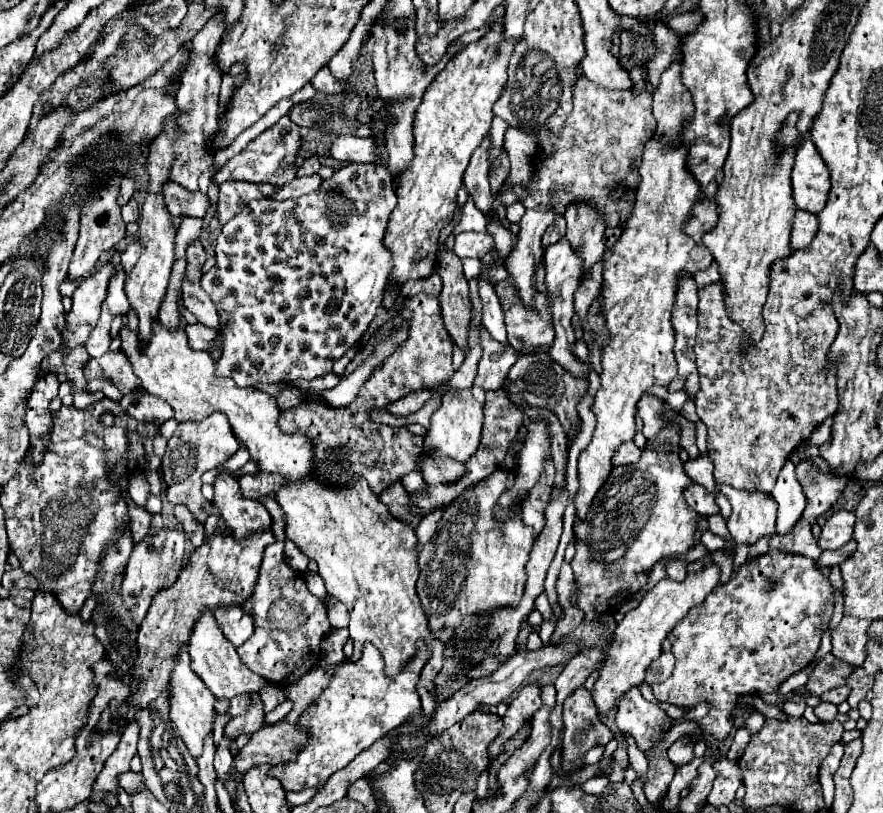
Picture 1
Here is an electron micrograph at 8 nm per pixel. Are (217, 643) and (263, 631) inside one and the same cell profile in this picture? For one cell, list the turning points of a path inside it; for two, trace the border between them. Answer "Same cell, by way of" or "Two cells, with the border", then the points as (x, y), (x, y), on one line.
Two cells, with the border (236, 648), (243, 662), (251, 670), (254, 670), (254, 673), (261, 675), (272, 683), (277, 683), (277, 685)

